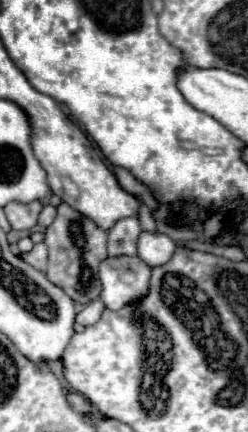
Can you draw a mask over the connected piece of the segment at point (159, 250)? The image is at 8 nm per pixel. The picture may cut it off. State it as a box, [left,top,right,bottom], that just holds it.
[136,232,174,266]

